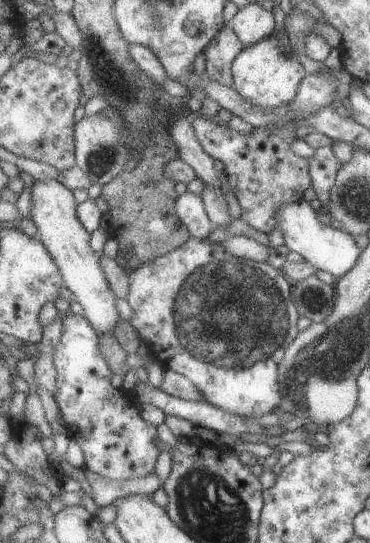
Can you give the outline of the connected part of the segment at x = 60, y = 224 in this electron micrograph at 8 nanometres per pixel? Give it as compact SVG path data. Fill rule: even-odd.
M56 179L48 181L35 181L31 189L32 196L32 220L37 227L38 238L42 240L66 279L66 288L73 293L76 301L83 306L84 315L90 323L97 328L98 333L114 335L118 323L120 323L120 311L118 311L118 298L114 288L110 287L106 272L102 269L98 252L92 249L90 233L84 227L81 219L78 219L78 201L74 199L72 190Z

